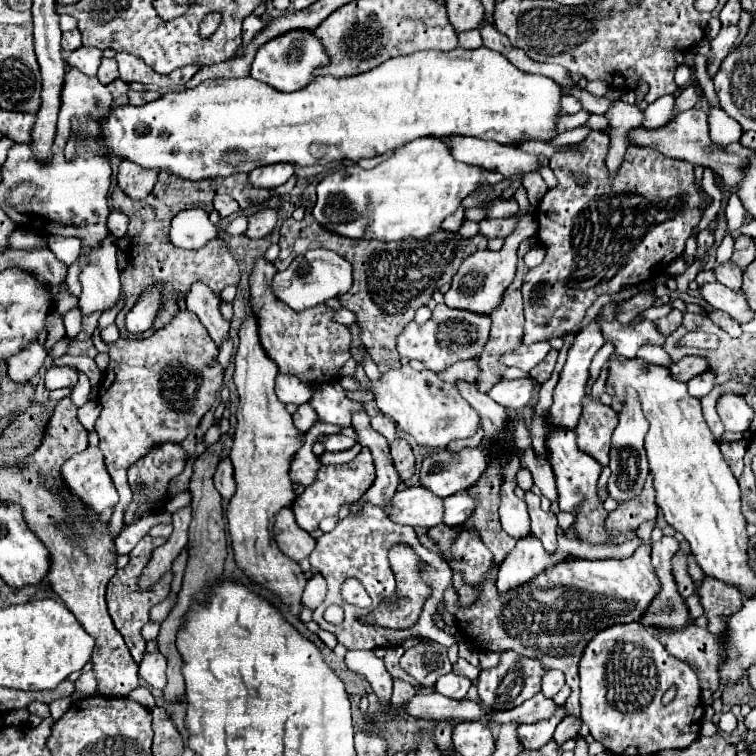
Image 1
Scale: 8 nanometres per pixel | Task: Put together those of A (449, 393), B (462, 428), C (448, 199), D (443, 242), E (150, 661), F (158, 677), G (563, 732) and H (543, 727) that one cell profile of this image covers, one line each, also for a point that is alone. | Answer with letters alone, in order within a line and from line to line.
A B
C
D
E F
G
H

